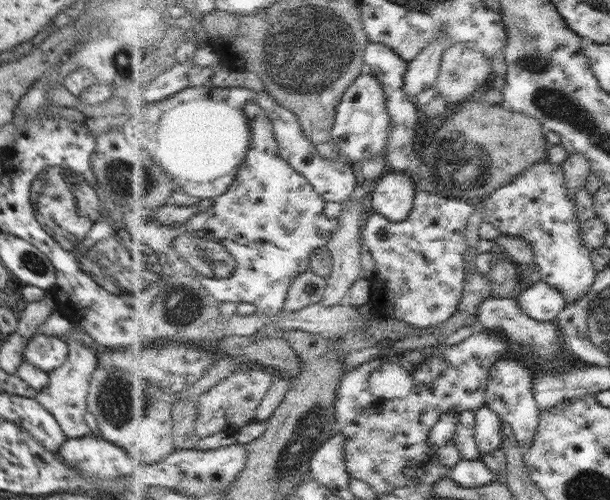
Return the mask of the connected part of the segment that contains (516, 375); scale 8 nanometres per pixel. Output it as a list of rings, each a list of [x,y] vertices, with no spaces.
[[[502,358],[494,365],[487,390],[487,405],[496,410],[505,422],[513,426],[517,443],[526,451],[530,451],[538,434],[543,414],[536,400],[532,370],[526,366],[524,360]]]

